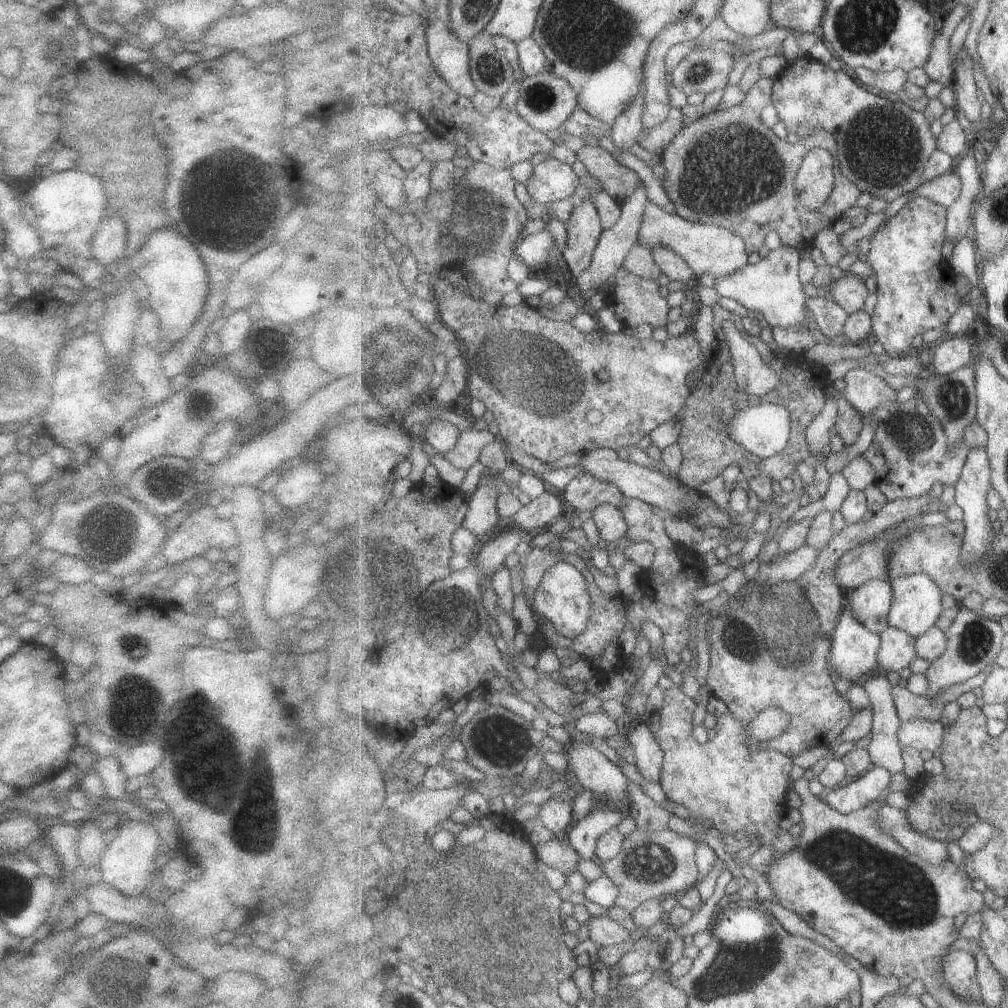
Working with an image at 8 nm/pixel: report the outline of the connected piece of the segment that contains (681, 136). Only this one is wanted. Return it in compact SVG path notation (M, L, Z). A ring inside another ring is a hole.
M760 76L741 104L699 117L690 126L685 126L660 155L667 168L662 187L674 203L675 215L736 233L746 243L749 255L761 250L772 231L780 235L784 245L811 249L817 234L844 218L849 208L856 207L862 193L857 184L842 174L837 140L831 132L819 128L791 144L765 126L761 116L765 106L772 102L773 86L773 79ZM815 148L831 152L835 162L835 186L823 208L810 213L807 206L797 200L795 180L803 160Z

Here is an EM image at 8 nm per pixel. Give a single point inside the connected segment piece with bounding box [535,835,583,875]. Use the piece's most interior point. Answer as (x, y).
(559, 854)

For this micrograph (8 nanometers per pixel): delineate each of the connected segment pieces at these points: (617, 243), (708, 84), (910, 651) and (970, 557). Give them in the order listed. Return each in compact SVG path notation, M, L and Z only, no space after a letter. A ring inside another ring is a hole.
M639 178L639 184L636 184L633 194L621 203L622 216L619 222L613 228L605 229L604 234L600 238L600 244L597 246L592 264L579 277L575 278L577 286L582 290L599 290L601 285L605 284L611 276L616 276L617 272L625 264L628 254L634 249L635 244L639 240L639 230L643 226L643 218L645 216L647 199L647 190L643 182Z
M692 50L691 54L673 70L673 82L685 94L705 94L716 89L727 91L729 74L735 58L725 52Z
M889 627L881 635L878 667L885 672L906 668L917 657L917 638L905 630Z
M986 446L975 448L969 454L964 471L961 472L960 480L957 480L956 485L955 502L964 512L962 522L966 527L964 551L961 552L961 560L967 566L980 564L983 556L989 552L989 548L991 548L991 544L993 543L995 531L992 527L991 520L989 520L990 507L988 506L988 495L992 490L992 469Z

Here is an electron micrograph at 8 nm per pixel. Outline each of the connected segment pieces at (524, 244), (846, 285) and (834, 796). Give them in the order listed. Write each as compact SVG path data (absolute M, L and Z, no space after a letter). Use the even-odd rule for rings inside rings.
M545 228L536 234L524 236L516 244L513 253L523 264L527 264L527 266L537 272L541 264L547 263L548 251L553 246L556 246L555 240L551 232Z
M846 273L831 286L828 296L851 316L862 310L869 295L869 290L861 277Z
M873 766L860 778L827 791L822 799L828 806L844 814L865 809L869 802L878 800L885 788L889 788L891 775L885 768Z

